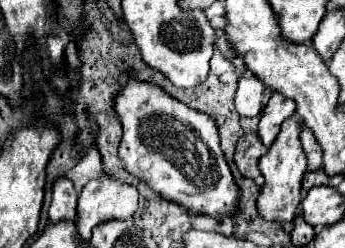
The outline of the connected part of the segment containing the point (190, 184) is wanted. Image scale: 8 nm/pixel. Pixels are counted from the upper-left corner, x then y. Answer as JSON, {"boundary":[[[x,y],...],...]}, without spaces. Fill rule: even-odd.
{"boundary":[[[129,78],[121,92],[115,94],[113,100],[115,114],[123,126],[123,140],[119,146],[119,160],[123,162],[125,170],[135,178],[143,180],[153,192],[161,198],[175,202],[191,212],[199,212],[205,216],[223,222],[225,216],[235,216],[239,212],[239,188],[233,180],[233,174],[225,162],[223,150],[219,146],[219,132],[217,124],[211,116],[195,112],[187,104],[181,104],[177,98],[167,94],[161,86],[141,82],[137,78]]]}

